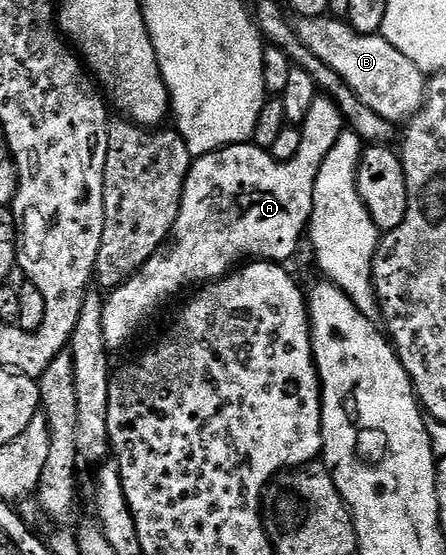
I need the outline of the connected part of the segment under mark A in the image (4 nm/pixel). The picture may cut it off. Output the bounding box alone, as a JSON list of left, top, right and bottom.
[102,145,306,351]

